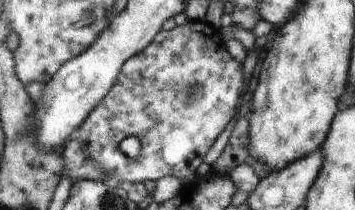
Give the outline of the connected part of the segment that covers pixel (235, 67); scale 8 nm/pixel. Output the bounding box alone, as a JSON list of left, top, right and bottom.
[76,19,243,187]

